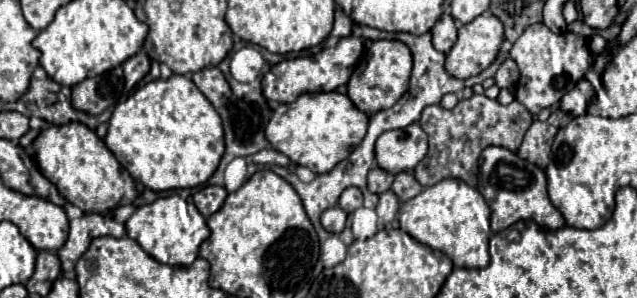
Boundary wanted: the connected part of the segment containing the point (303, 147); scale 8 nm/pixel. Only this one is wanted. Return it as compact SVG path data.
M320 91L304 93L292 103L278 105L266 127L266 139L274 149L288 155L296 165L304 165L314 173L328 173L364 139L366 129L368 113L356 109L348 95Z

